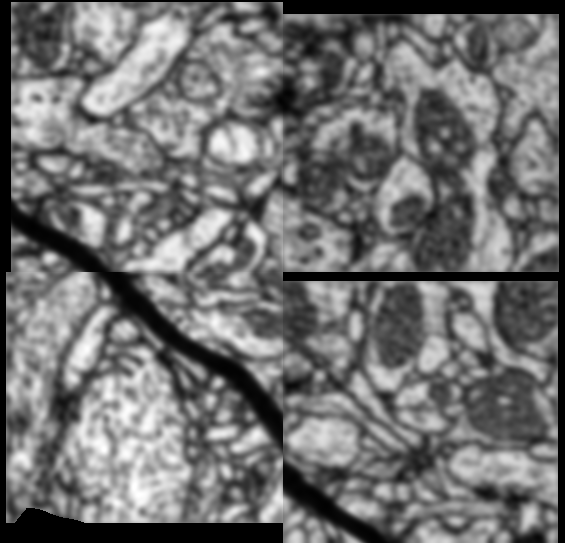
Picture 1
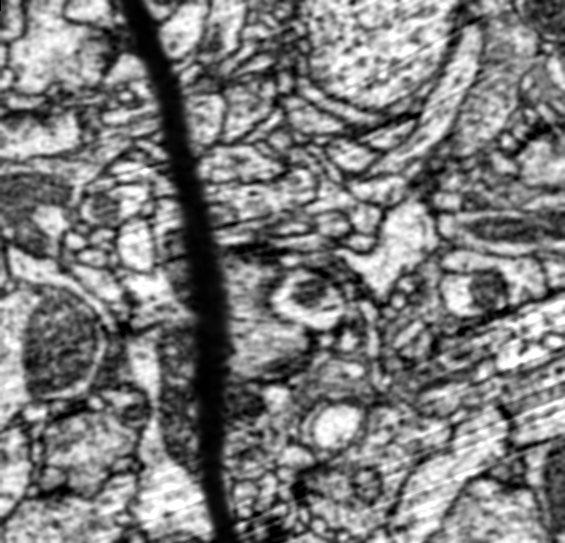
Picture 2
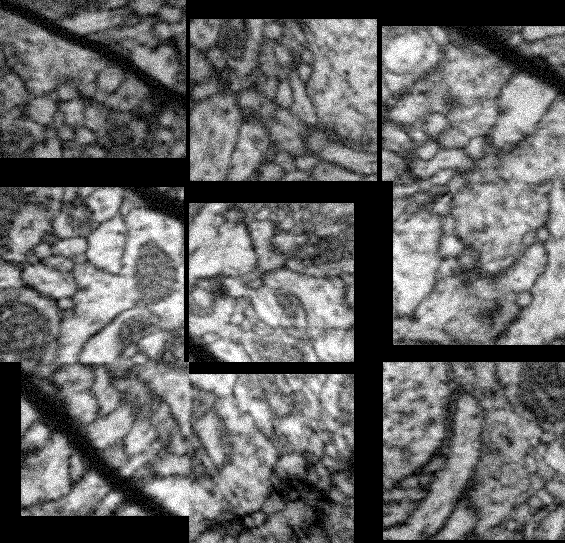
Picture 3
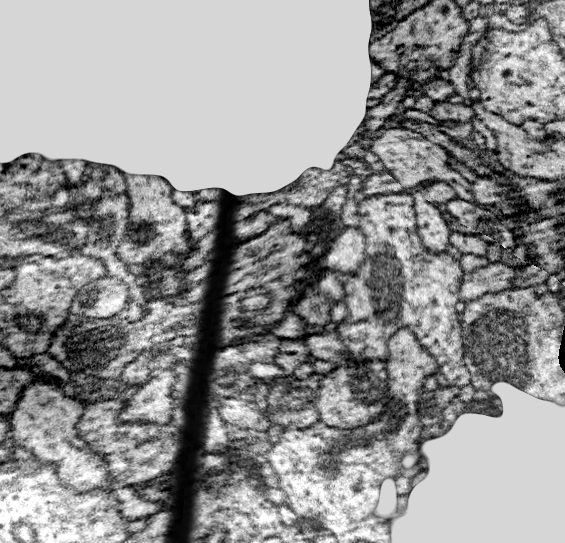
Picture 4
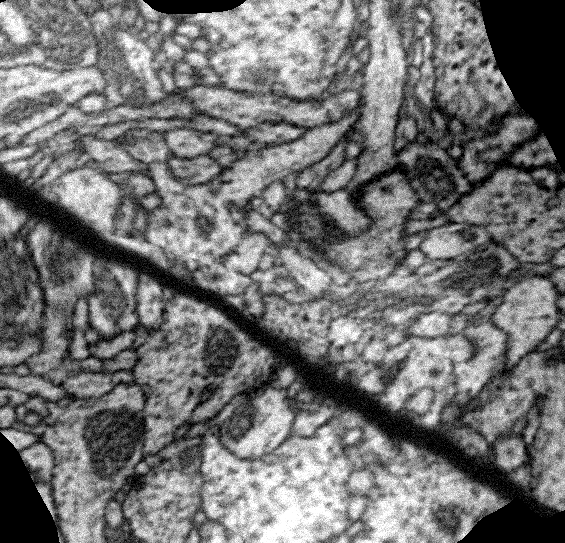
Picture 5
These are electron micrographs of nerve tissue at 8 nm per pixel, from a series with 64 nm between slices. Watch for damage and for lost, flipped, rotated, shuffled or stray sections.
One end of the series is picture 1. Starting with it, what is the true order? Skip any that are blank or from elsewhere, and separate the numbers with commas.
1, 2, 3, 4, 5

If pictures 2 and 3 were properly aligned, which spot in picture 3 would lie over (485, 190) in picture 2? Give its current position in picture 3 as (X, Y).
(288, 218)

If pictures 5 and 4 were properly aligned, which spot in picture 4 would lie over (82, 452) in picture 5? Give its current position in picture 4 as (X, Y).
(534, 350)

